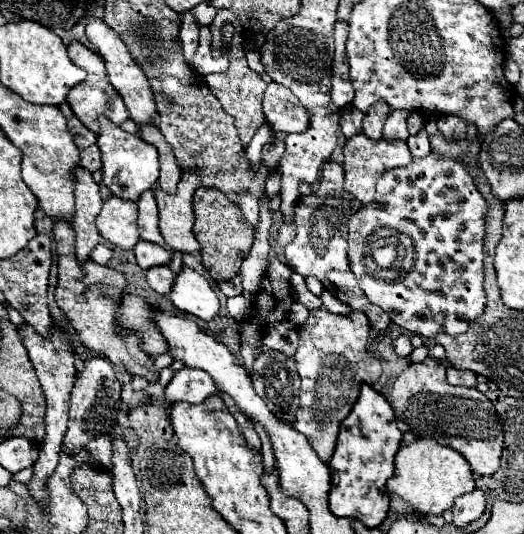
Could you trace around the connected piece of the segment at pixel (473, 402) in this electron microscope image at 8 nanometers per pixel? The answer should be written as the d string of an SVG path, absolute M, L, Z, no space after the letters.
M427 357L423 363L411 363L397 377L391 391L391 407L415 437L431 437L459 451L469 461L473 473L491 477L499 469L503 429L493 403L477 389L449 385L445 381L445 365L437 359Z

